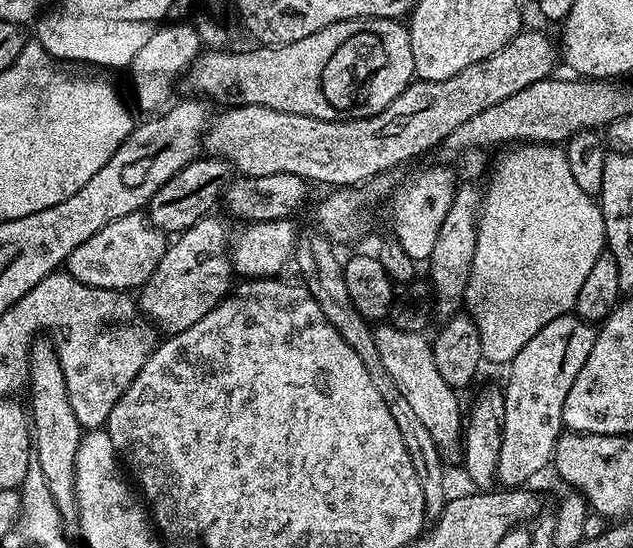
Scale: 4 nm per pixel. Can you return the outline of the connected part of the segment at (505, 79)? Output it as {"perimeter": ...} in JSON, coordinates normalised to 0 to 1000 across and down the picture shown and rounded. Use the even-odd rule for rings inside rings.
{"perimeter":[[[821,53],[815,69],[801,84],[795,84],[766,109],[749,113],[744,120],[728,124],[722,139],[709,139],[709,146],[671,150],[651,148],[615,197],[596,204],[596,212],[583,212],[570,219],[550,223],[515,223],[494,212],[469,212],[463,204],[438,204],[417,193],[367,193],[354,199],[354,208],[332,224],[324,246],[324,274],[329,283],[354,288],[382,323],[431,321],[433,318],[461,318],[476,321],[487,334],[512,332],[517,343],[540,343],[578,336],[597,318],[622,312],[622,303],[637,303],[667,281],[686,276],[720,234],[728,234],[735,219],[754,212],[754,204],[766,204],[766,197],[779,197],[779,190],[791,190],[791,182],[804,182],[804,175],[848,153],[855,146],[872,141],[878,133],[880,77],[852,55]]]}

